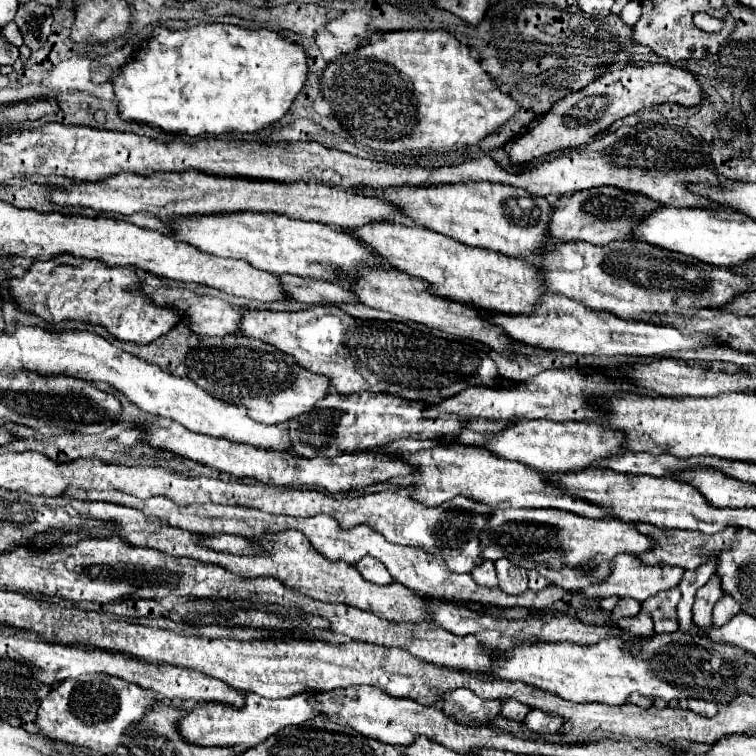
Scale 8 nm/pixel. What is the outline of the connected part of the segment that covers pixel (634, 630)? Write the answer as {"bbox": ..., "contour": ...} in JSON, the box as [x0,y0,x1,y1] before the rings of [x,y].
{"bbox":[618,611,654,637],"contour":[[[640,611],[636,617],[618,621],[618,627],[620,627],[624,633],[634,635],[634,637],[650,637],[650,635],[654,635],[652,617],[650,617],[650,613],[646,613],[646,611]]]}

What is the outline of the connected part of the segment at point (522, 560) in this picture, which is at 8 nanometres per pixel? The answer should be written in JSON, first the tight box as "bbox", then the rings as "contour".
{"bbox":[480,509,656,591],"contour":[[[494,509],[490,513],[488,527],[480,533],[482,541],[482,557],[498,561],[502,557],[514,561],[516,565],[524,569],[534,569],[540,575],[544,575],[552,585],[558,585],[566,591],[582,591],[588,585],[602,583],[612,569],[612,561],[620,553],[644,553],[656,547],[656,541],[652,537],[646,537],[638,533],[638,529],[632,523],[624,523],[620,519],[588,519],[570,511],[562,509]]]}

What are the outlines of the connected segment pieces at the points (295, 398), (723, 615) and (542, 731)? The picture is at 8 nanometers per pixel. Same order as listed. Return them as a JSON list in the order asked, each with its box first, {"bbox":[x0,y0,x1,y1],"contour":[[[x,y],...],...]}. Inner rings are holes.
[{"bbox":[186,333,330,425],"contour":[[[242,333],[228,337],[202,337],[200,345],[186,357],[188,377],[206,389],[212,397],[244,405],[248,415],[264,425],[278,425],[296,419],[300,413],[314,409],[330,393],[328,377],[310,373],[294,363],[294,357],[274,349],[274,345],[256,341]]]},{"bbox":[714,595,740,625],"contour":[[[722,595],[722,599],[714,605],[714,625],[724,625],[738,611],[740,611],[738,601],[734,601],[730,595]]]},{"bbox":[524,709,562,737],"contour":[[[532,709],[526,719],[524,725],[534,733],[534,737],[542,737],[542,735],[550,735],[550,733],[558,733],[562,727],[562,721],[558,717],[550,717],[546,713],[542,713],[540,709]]]}]

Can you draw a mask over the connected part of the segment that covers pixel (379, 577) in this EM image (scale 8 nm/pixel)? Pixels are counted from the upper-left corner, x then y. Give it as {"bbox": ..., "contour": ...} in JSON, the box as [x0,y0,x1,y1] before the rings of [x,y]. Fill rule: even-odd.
{"bbox":[356,557,392,585],"contour":[[[364,557],[362,561],[356,563],[356,569],[362,573],[362,577],[370,583],[376,583],[376,585],[386,585],[392,581],[388,569],[380,563],[380,561],[374,561],[374,557]]]}

